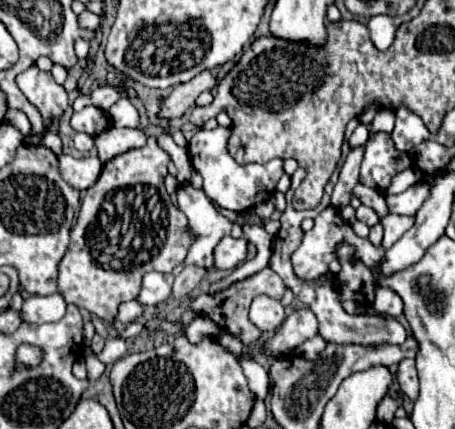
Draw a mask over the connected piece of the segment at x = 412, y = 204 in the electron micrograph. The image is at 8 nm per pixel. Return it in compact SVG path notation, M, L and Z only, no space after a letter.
M419 182L411 186L407 192L397 194L397 196L385 196L385 202L391 210L391 214L405 214L405 216L415 216L423 202L429 197L429 184Z

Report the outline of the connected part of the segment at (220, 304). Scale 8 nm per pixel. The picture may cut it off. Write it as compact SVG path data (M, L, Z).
M263 268L261 272L257 272L255 276L247 278L247 280L241 280L241 282L235 282L231 284L227 290L223 292L215 292L215 294L199 294L197 298L191 300L189 304L189 310L193 310L197 316L205 316L209 320L213 320L221 330L225 330L227 334L239 338L243 342L243 346L249 346L251 350L255 350L259 346L259 336L261 332L253 328L253 324L249 322L247 318L247 312L249 312L249 306L253 302L255 296L259 294L265 294L265 296L271 296L275 300L281 300L283 298L283 292L285 292L285 284L283 280L271 270L271 268Z

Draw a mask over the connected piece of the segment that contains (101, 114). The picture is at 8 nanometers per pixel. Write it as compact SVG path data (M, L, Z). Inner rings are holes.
M87 106L81 112L73 114L71 126L77 132L85 132L89 136L97 136L97 134L105 132L111 126L111 120L109 120L107 112L101 110L99 106Z

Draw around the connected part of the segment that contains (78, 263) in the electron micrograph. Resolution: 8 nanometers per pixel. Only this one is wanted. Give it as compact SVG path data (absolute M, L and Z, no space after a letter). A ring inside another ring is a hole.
M149 136L143 148L127 150L103 166L99 180L85 192L77 224L71 228L69 250L59 262L59 292L63 294L67 304L85 308L101 320L111 322L115 320L117 306L121 302L139 296L143 274L171 272L185 260L187 248L193 238L185 234L185 214L177 206L173 206L163 186L169 160L169 154L157 144L157 138Z

